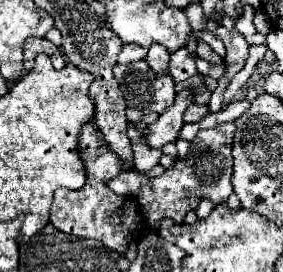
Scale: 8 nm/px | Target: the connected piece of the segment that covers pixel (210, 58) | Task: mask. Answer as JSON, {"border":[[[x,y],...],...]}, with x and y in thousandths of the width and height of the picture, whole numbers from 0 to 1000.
{"border":[[[700,151],[696,154],[696,180],[693,180],[696,202],[703,213],[714,213],[735,228],[749,228],[756,235],[767,235],[774,228],[784,228],[777,221],[777,206],[770,206],[735,162]]]}

